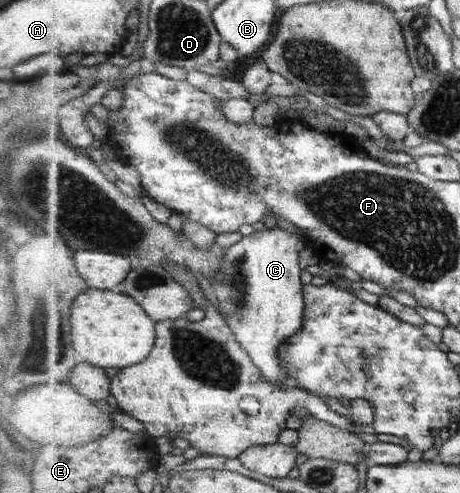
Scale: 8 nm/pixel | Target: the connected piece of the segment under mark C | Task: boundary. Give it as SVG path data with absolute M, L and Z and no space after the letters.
M280 227L255 231L252 235L243 237L237 245L224 249L218 272L214 280L211 280L211 289L219 300L219 308L227 315L226 320L236 339L244 346L267 382L273 386L294 386L293 378L290 378L288 370L280 362L280 346L304 326L306 304L304 285L301 282L304 268L299 264L301 254L298 254L304 247L298 235Z

